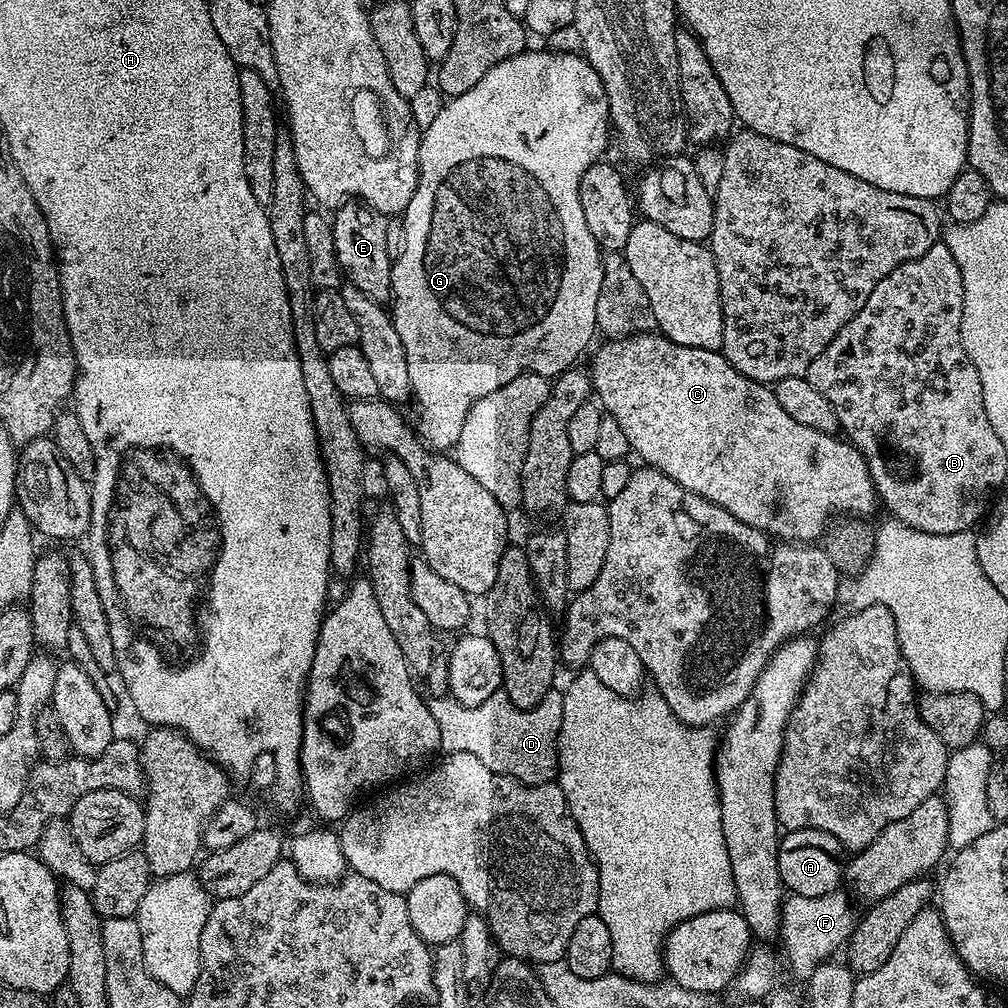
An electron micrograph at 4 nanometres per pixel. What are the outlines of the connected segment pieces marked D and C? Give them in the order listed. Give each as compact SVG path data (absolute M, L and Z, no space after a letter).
M502 690L495 692L485 702L476 707L464 707L451 696L442 699L431 699L428 708L434 714L438 723L440 747L445 753L468 753L479 758L490 770L502 773L503 776L514 777L528 785L548 784L555 781L559 771L558 745L562 724L562 702L564 696L561 691L547 692L542 702L532 708L518 708L509 700L509 696Z
M656 330L640 332L637 336L612 338L604 343L608 344L602 345L597 350L596 357L592 360L592 368L590 367L592 390L599 407L607 415L612 416L614 422L618 422L618 426L622 426L629 449L633 453L637 452L644 459L641 461L647 467L656 468L662 474L674 478L678 486L722 506L730 514L734 514L734 518L746 522L746 526L765 532L769 538L775 538L780 542L819 541L833 518L841 514L868 518L871 517L871 512L878 508L876 487L860 451L839 435L823 433L822 430L810 429L809 426L794 422L793 418L790 418L790 415L786 414L778 404L778 398L773 389L769 385L759 384L757 380L746 378L738 370L734 370L734 366L730 366L730 362L724 357L723 351L711 352L694 346L678 346L673 340Z

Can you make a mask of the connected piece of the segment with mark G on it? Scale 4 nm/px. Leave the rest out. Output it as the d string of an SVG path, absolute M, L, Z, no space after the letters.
M525 50L519 52L516 56L511 56L502 62L498 62L498 66L486 70L485 76L477 84L470 86L470 90L466 90L466 94L458 94L444 102L448 104L442 105L437 110L436 117L429 122L428 129L426 127L423 129L420 137L420 177L418 178L418 186L414 190L414 198L410 198L410 206L406 206L406 210L402 213L402 221L404 220L404 245L401 246L400 256L398 252L392 266L390 311L392 321L394 322L394 330L398 330L398 338L402 338L402 350L406 350L406 370L410 370L412 396L414 400L417 400L417 416L416 420L414 419L414 427L419 432L420 439L429 448L441 454L455 449L458 438L462 434L462 422L466 422L466 414L470 414L470 406L474 402L478 402L478 398L486 398L486 394L494 394L494 390L506 386L506 382L523 376L526 372L533 372L539 376L549 378L559 376L560 373L573 367L579 361L576 359L587 350L588 343L592 340L592 335L597 335L598 332L596 327L596 311L598 310L598 294L602 290L602 250L598 246L598 242L594 242L594 234L590 234L590 226L586 226L586 218L582 214L582 202L578 198L578 186L582 182L582 174L586 174L586 170L590 170L590 166L597 164L601 157L603 157L600 155L608 148L608 132L610 136L608 99L606 98L606 90L602 86L602 78L598 78L594 66L583 55L576 52L543 51L531 52L531 50Z

